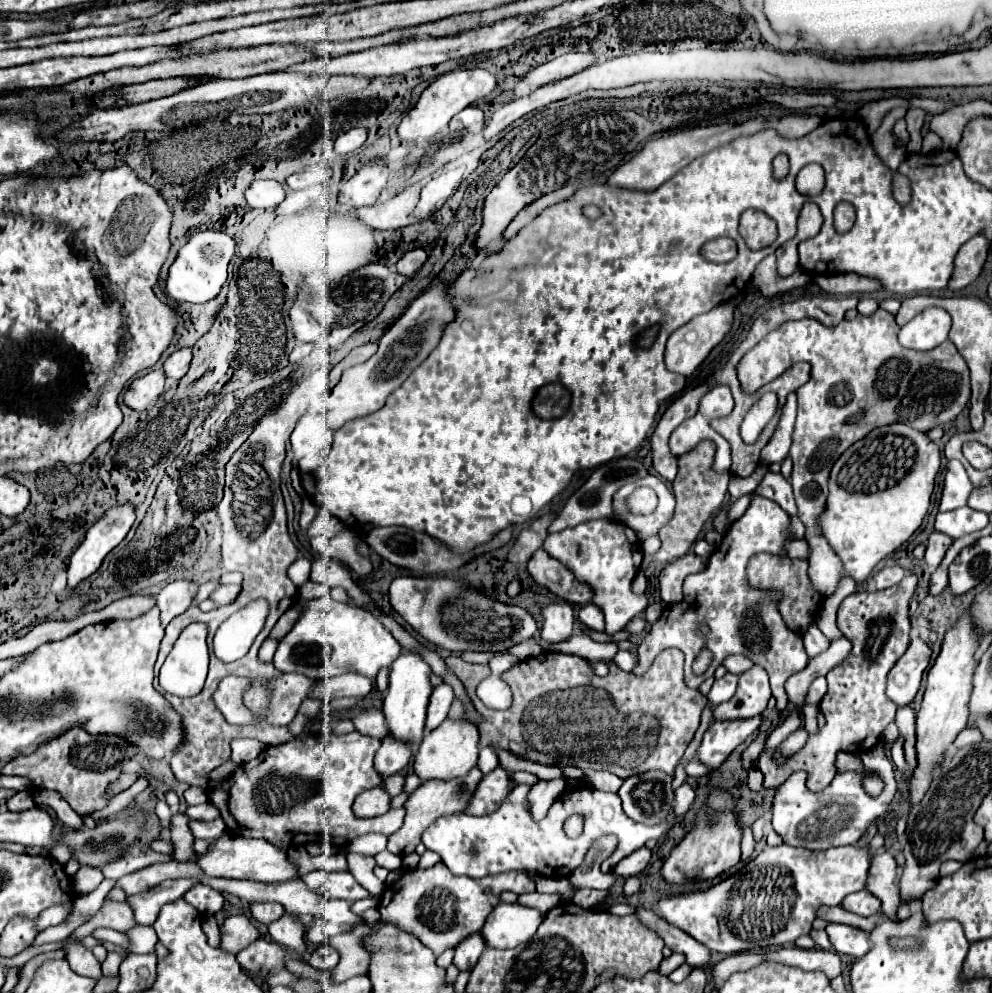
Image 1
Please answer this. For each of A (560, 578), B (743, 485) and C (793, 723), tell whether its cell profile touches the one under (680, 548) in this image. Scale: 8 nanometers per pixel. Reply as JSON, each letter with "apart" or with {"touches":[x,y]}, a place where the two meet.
{"A":"apart","B":{"touches":[727,485]},"C":"apart"}

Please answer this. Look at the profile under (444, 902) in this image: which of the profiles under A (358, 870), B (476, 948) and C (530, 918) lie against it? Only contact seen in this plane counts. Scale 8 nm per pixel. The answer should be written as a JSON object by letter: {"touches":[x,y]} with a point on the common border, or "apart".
{"A":{"touches":[383,889]},"B":{"touches":[466,938]},"C":{"touches":[487,916]}}

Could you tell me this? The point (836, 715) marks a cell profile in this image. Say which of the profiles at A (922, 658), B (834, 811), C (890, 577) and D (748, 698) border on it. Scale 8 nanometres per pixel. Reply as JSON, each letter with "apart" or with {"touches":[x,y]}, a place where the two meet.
{"A":{"touches":[889,671]},"B":{"touches":[806,781]},"C":{"touches":[891,586]},"D":"apart"}

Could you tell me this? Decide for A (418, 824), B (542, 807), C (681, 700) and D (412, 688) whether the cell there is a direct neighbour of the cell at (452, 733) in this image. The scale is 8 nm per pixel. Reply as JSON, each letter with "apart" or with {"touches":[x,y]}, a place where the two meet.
{"A":{"touches":[449,778]},"B":"apart","C":{"touches":[478,735]},"D":{"touches":[419,743]}}

